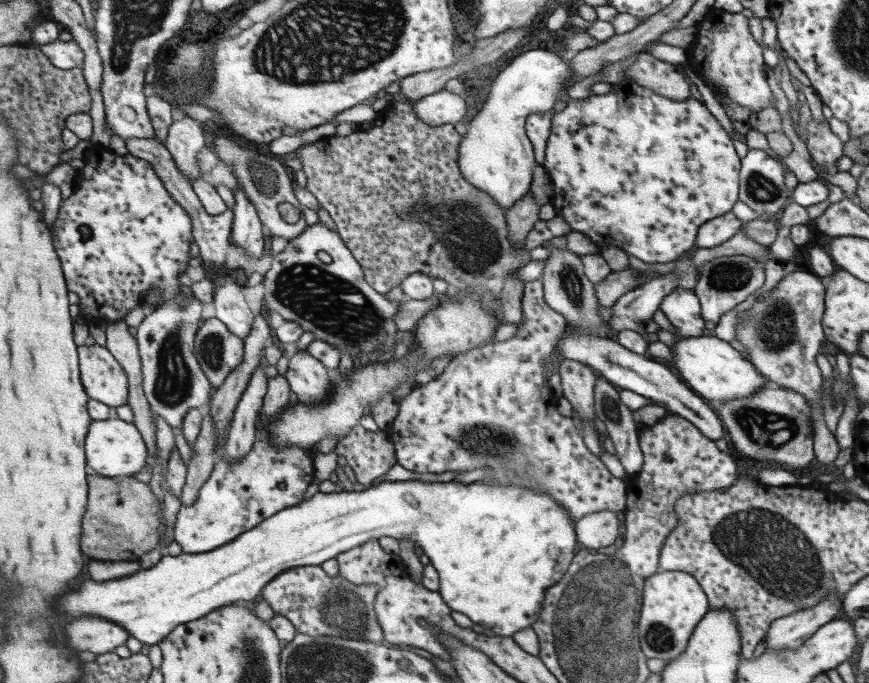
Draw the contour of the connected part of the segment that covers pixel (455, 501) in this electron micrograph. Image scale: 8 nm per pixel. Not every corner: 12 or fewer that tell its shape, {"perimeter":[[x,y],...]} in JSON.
{"perimeter":[[517,484],[317,492],[211,552],[59,600],[142,644],[276,576],[407,539],[495,635],[540,619],[574,524]]}

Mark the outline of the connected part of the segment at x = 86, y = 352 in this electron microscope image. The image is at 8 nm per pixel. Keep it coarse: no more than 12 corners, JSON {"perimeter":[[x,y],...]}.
{"perimeter":[[106,345],[80,346],[80,375],[93,400],[128,403],[128,372]]}

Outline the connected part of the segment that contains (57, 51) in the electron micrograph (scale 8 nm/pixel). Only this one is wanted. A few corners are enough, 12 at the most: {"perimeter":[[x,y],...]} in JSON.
{"perimeter":[[75,39],[37,44],[57,68],[85,65],[84,48]]}

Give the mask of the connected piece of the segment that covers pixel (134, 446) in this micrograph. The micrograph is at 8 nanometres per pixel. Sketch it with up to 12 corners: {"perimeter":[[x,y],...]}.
{"perimeter":[[93,421],[90,471],[133,477],[151,463],[135,423]]}

